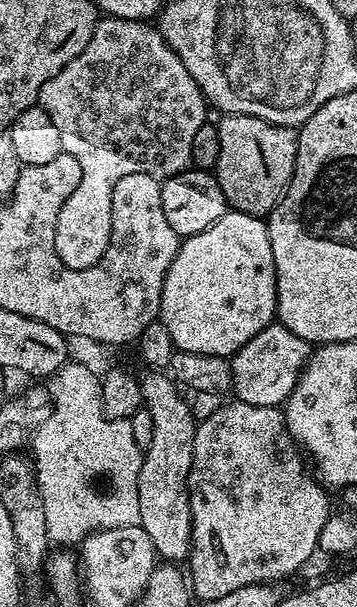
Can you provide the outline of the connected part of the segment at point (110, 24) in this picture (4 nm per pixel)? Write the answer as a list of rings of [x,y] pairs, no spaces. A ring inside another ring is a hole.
[[[101,17],[95,33],[91,33],[91,41],[87,41],[87,49],[39,89],[37,103],[56,126],[62,152],[75,157],[81,170],[79,189],[63,201],[59,221],[55,221],[55,253],[59,253],[59,261],[67,269],[91,269],[101,260],[97,247],[99,235],[91,223],[108,222],[115,185],[131,173],[147,173],[162,180],[186,170],[190,166],[191,141],[207,121],[207,100],[191,73],[187,73],[187,65],[165,44],[152,22]]]

